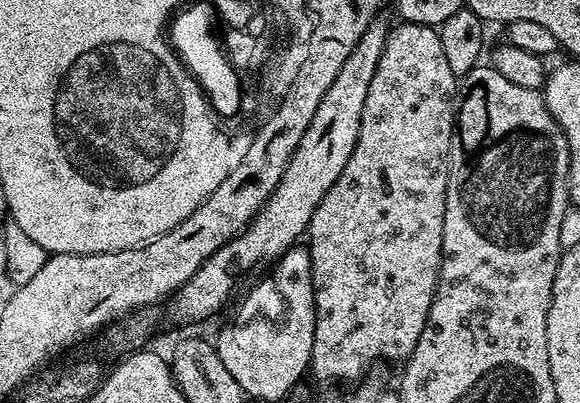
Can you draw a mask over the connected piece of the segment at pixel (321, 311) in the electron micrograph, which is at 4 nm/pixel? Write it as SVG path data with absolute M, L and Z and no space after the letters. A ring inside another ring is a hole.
M410 21L394 24L371 87L367 87L367 99L363 99L355 151L351 151L351 159L347 159L347 167L335 179L331 191L315 207L307 230L315 295L311 373L327 381L323 383L356 383L376 357L409 357L415 343L419 343L419 335L423 335L441 270L449 148L458 93L459 78L447 63L440 32L432 25Z

